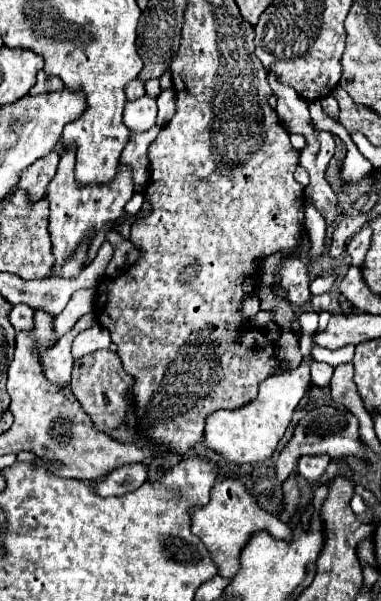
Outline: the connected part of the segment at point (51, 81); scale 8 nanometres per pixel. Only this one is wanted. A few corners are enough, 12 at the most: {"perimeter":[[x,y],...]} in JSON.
{"perimeter":[[39,71],[31,95],[65,89],[61,77]]}

